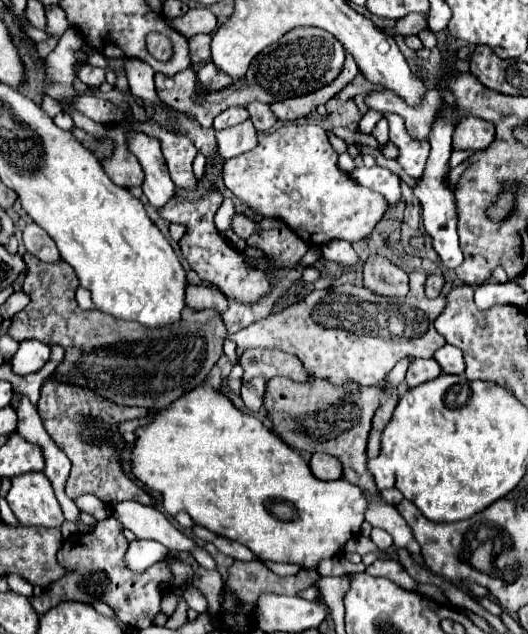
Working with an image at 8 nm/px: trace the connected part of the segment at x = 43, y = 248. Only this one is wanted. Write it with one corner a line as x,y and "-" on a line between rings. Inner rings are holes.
29,223
25,227
25,231
23,231
23,243
25,243
25,249
31,255
39,257
41,261
51,263
51,261
61,259
59,251
57,251
57,245
53,243
53,239
39,225
35,225
35,223

